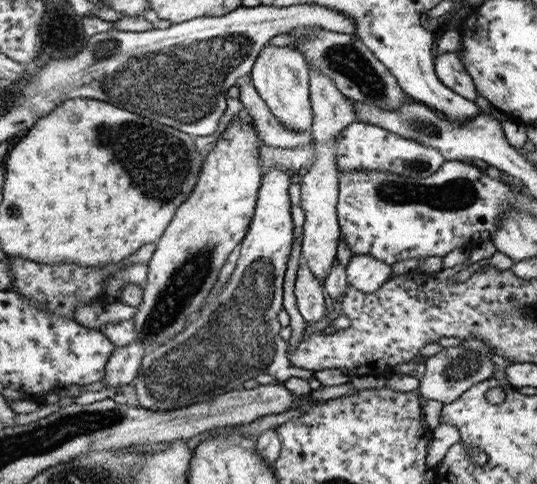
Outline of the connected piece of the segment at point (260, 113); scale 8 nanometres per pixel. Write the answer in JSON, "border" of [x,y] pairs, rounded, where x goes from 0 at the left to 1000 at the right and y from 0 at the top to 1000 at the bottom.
{"border":[[[464,165],[445,174],[443,184],[443,207],[453,217],[453,229],[466,240],[479,287],[490,300],[546,310],[546,306],[572,302],[581,291],[575,271],[553,273],[516,252]]]}

